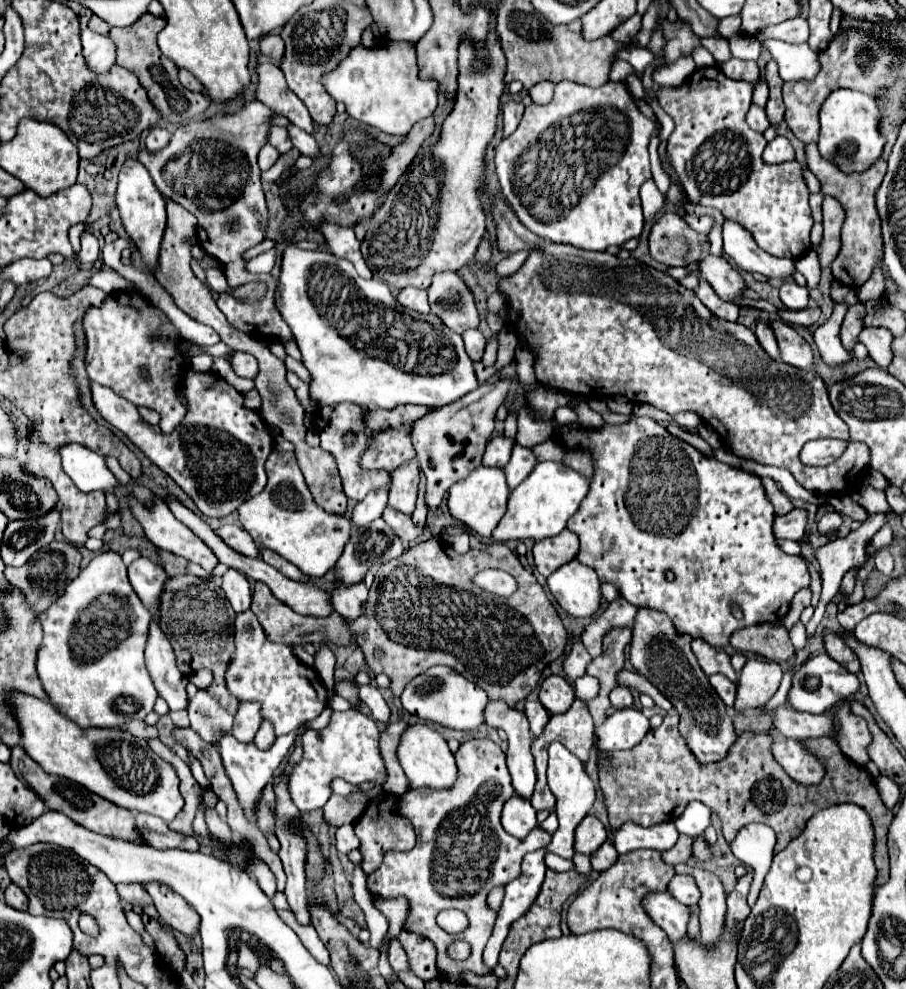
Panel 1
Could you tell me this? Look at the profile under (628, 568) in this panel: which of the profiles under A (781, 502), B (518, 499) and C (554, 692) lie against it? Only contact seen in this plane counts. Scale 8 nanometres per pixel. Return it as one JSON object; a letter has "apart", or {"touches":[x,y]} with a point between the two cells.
{"A":{"touches":[768,497]},"B":{"touches":[579,504]},"C":"apart"}

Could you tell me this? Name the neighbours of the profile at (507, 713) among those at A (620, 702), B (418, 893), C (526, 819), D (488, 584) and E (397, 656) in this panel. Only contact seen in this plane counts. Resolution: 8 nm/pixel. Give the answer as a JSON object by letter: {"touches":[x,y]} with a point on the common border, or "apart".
{"A":"apart","B":{"touches":[509,773]},"C":{"touches":[521,797]},"D":"apart","E":{"touches":[502,701]}}

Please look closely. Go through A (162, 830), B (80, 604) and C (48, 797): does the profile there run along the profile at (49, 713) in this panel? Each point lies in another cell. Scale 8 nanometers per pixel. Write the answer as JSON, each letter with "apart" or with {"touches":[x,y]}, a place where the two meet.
{"A":{"touches":[153,814]},"B":{"touches":[75,722]},"C":{"touches":[73,781]}}

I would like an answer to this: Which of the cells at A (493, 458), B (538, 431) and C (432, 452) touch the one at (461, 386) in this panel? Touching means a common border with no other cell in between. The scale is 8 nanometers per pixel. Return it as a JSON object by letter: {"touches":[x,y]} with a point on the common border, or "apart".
{"A":"apart","B":"apart","C":{"touches":[455,399]}}

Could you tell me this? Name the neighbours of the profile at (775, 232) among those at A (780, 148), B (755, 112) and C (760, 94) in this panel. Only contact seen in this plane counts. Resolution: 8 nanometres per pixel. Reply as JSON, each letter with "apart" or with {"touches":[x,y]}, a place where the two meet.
{"A":{"touches":[770,163]},"B":{"touches":[748,123]},"C":{"touches":[752,93]}}

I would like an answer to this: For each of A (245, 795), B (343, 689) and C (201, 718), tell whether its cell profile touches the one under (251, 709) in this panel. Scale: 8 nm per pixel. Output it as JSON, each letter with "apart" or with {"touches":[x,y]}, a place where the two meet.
{"A":{"touches":[239,741]},"B":"apart","C":{"touches":[232,725]}}

